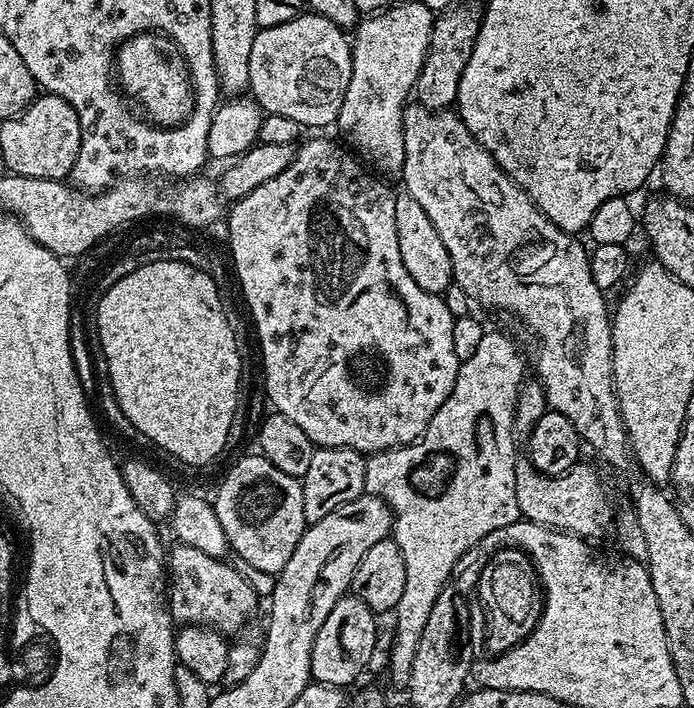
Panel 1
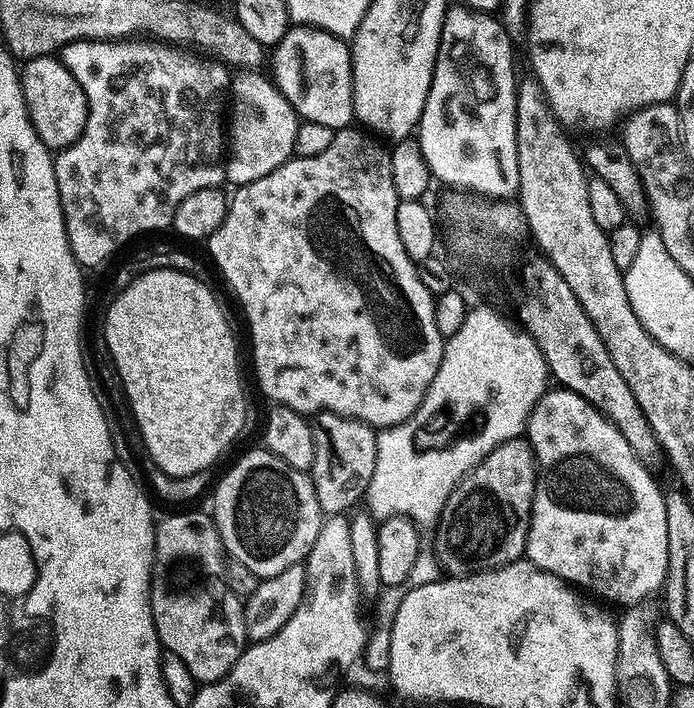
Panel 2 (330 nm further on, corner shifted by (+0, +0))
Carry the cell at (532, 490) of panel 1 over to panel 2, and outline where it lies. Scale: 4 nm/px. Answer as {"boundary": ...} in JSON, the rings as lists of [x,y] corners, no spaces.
{"boundary":[[[556,386],[551,390],[545,391],[544,395],[536,401],[535,411],[537,413],[556,413],[552,416],[552,440],[540,440],[537,444],[534,444],[534,455],[537,465],[543,466],[543,468],[536,477],[536,492],[532,496],[532,521],[528,527],[526,559],[544,572],[554,574],[559,580],[564,581],[565,584],[575,586],[580,590],[589,588],[594,595],[601,596],[602,599],[609,600],[612,604],[636,604],[639,600],[644,600],[647,596],[654,595],[660,587],[663,589],[669,579],[668,562],[670,563],[667,546],[666,506],[664,505],[662,489],[660,490],[659,486],[656,485],[655,478],[648,473],[647,466],[643,464],[645,461],[631,448],[630,444],[626,442],[626,438],[619,433],[619,430],[606,415],[592,407],[592,404],[586,398],[580,397],[568,388]]]}

